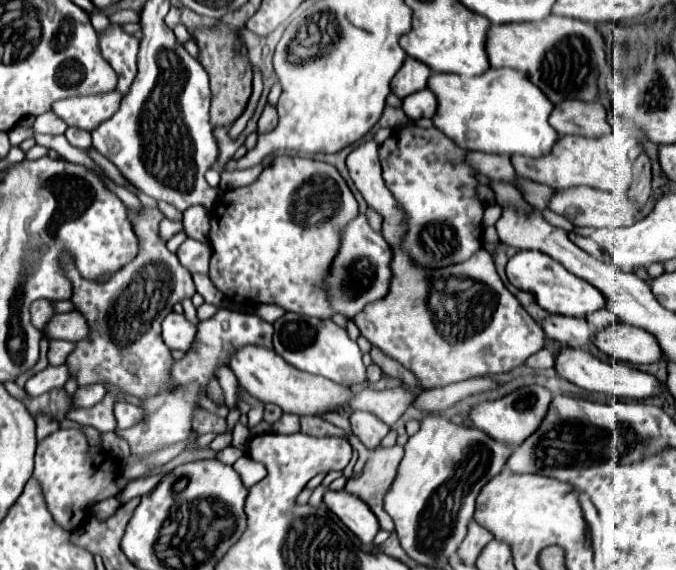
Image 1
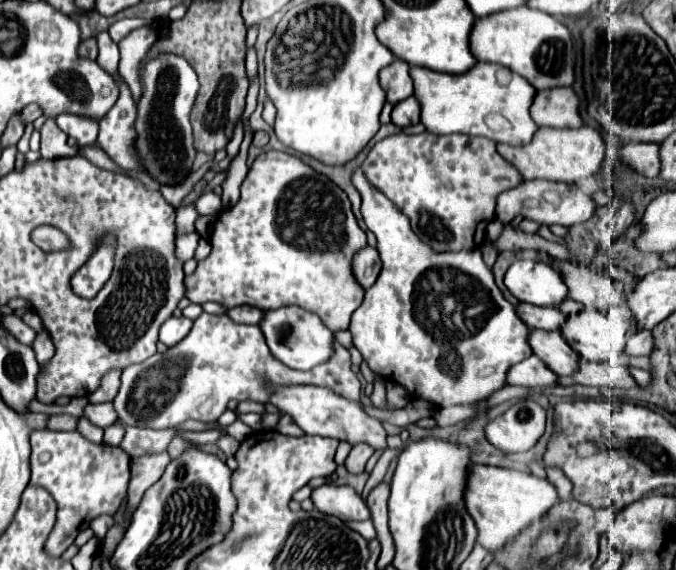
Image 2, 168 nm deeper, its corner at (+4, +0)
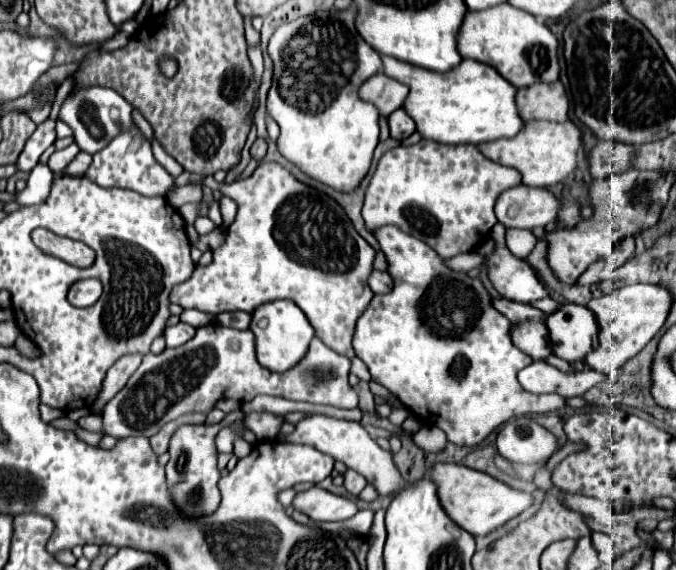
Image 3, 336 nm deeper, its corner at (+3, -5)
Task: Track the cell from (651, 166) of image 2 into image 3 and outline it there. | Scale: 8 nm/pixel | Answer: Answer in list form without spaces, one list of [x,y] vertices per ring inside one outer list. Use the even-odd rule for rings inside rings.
[[[597,142],[589,152],[589,172],[593,178],[625,172],[631,168],[631,158],[633,146],[625,146],[621,142]]]

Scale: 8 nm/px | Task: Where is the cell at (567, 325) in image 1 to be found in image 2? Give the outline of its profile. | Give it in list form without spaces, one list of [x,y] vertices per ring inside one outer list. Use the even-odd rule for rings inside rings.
[[[520,303],[516,307],[520,319],[524,319],[524,323],[528,323],[530,329],[544,329],[544,331],[560,331],[566,317],[554,309],[554,307],[536,307],[536,305],[526,305]]]

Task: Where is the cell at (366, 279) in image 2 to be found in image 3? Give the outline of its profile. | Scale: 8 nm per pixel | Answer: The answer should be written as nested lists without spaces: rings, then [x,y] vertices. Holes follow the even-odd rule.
[[[375,270],[371,274],[371,278],[369,278],[369,286],[371,286],[371,290],[375,294],[387,294],[393,288],[393,280],[391,280],[391,276],[387,272]]]

